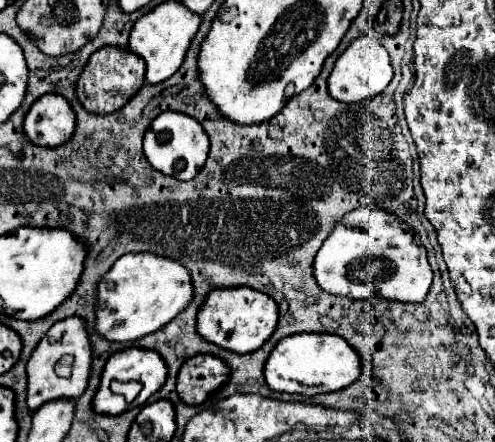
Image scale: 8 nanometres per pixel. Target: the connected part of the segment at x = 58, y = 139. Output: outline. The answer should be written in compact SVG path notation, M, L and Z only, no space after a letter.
M46 94L38 98L22 124L26 138L36 146L60 146L76 128L76 116L66 98L58 94Z

